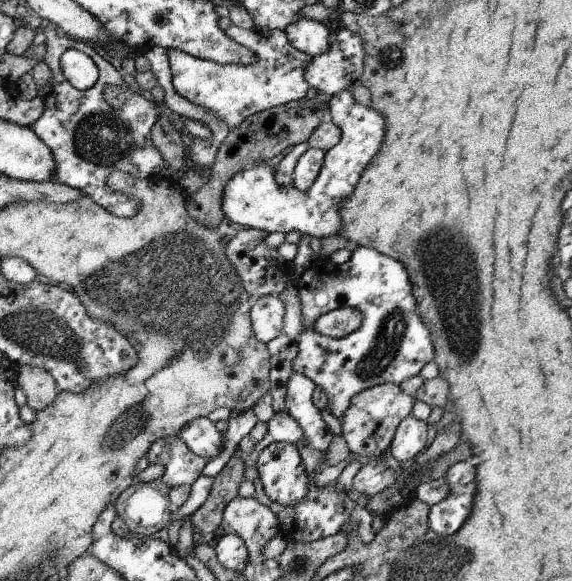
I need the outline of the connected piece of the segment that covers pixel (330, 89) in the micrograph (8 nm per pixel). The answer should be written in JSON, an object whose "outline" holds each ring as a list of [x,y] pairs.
{"outline":[[[346,27],[333,36],[329,50],[320,56],[314,56],[305,70],[305,79],[309,88],[314,88],[320,98],[329,98],[345,90],[352,89],[357,83],[365,65],[365,48],[362,37],[352,33]]]}

